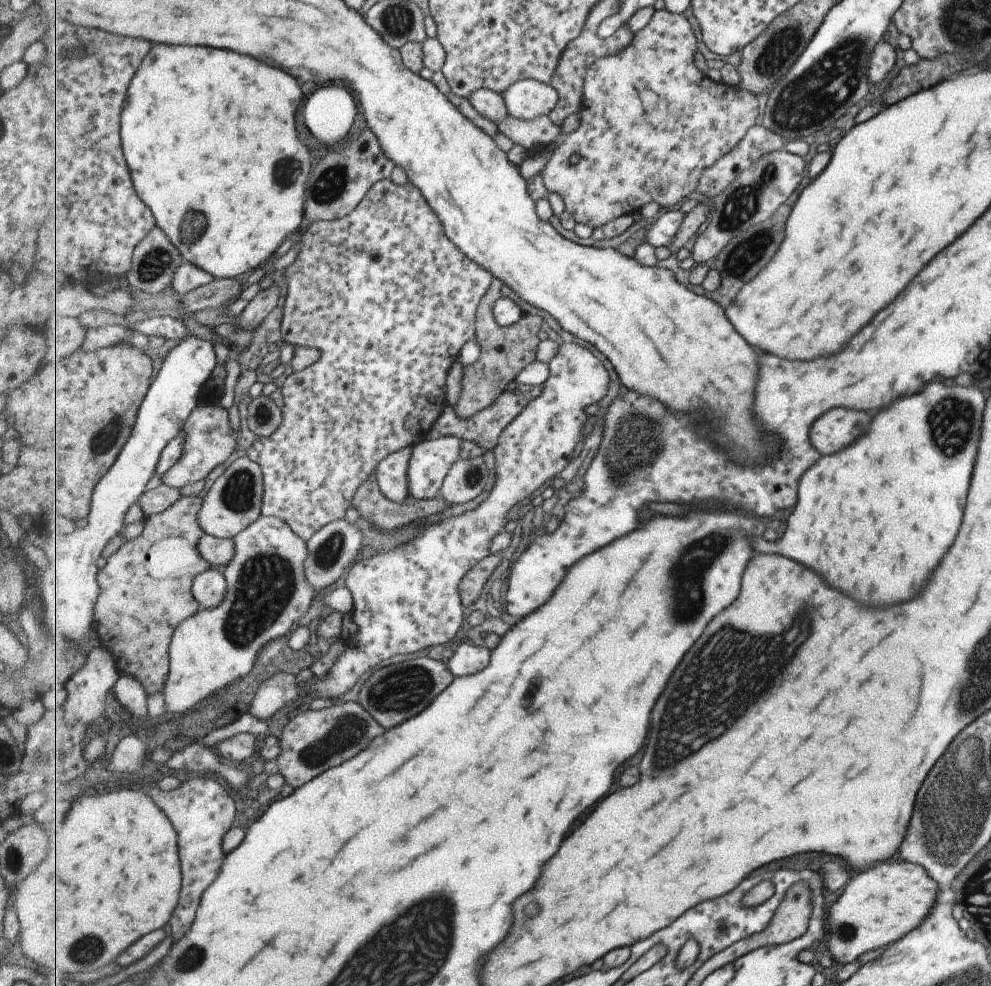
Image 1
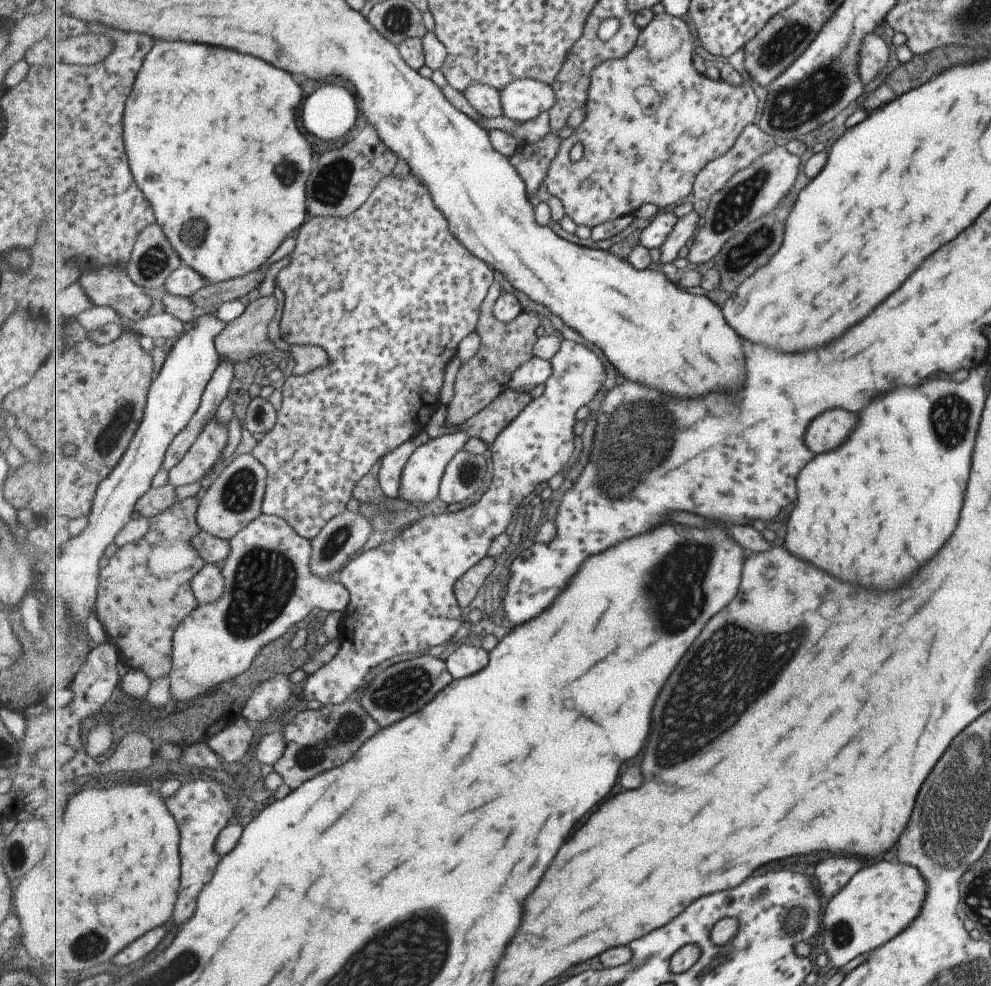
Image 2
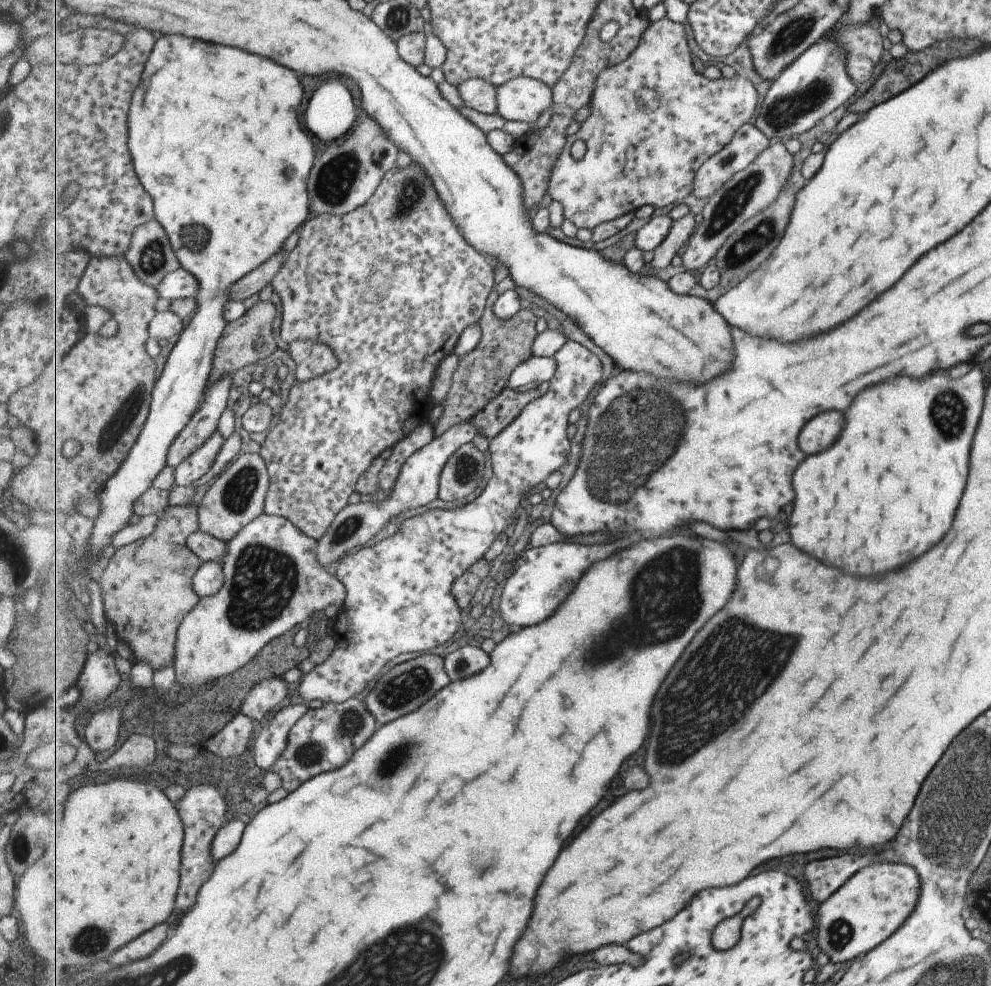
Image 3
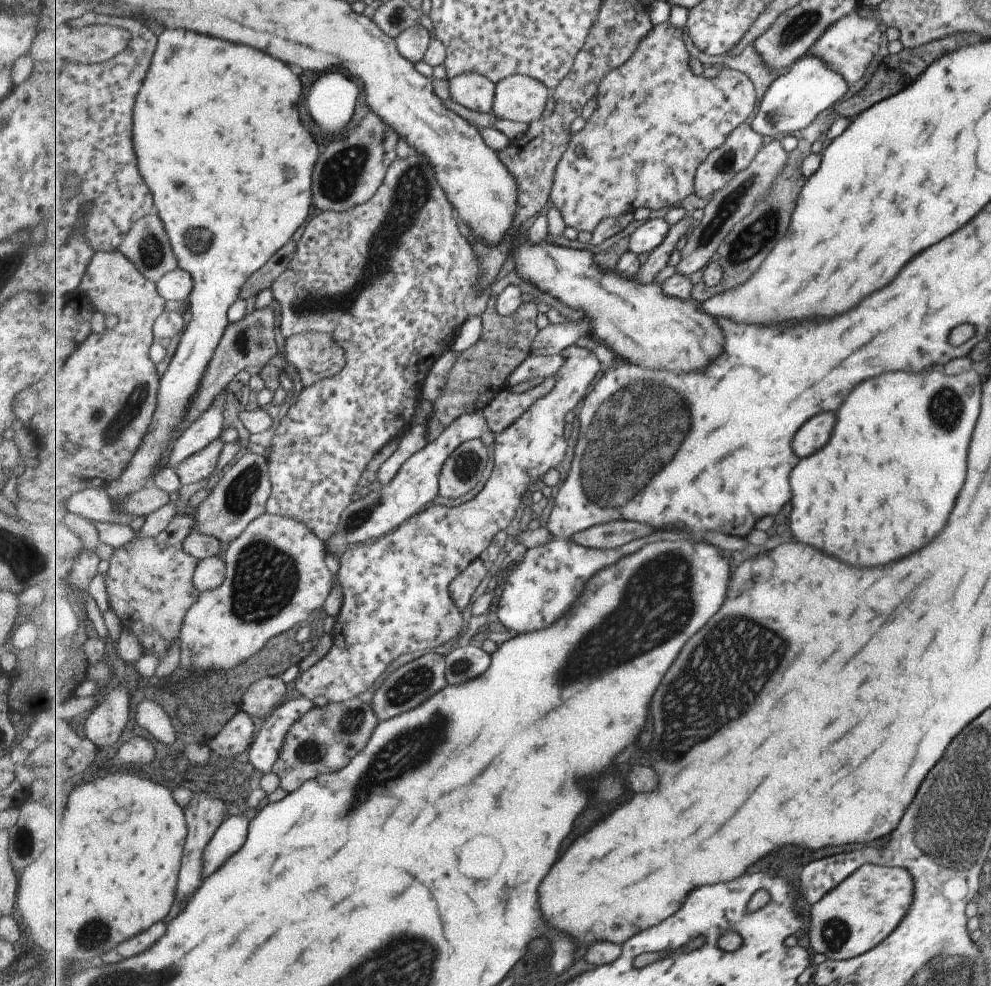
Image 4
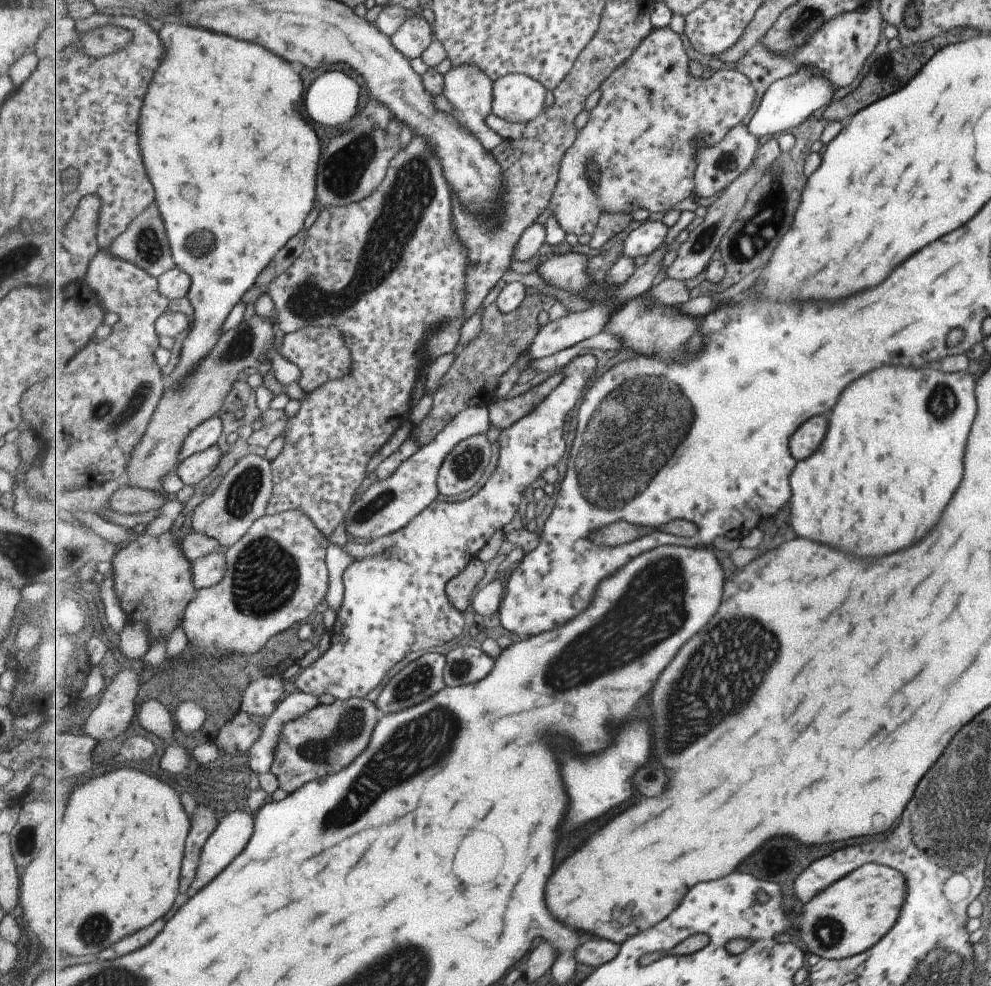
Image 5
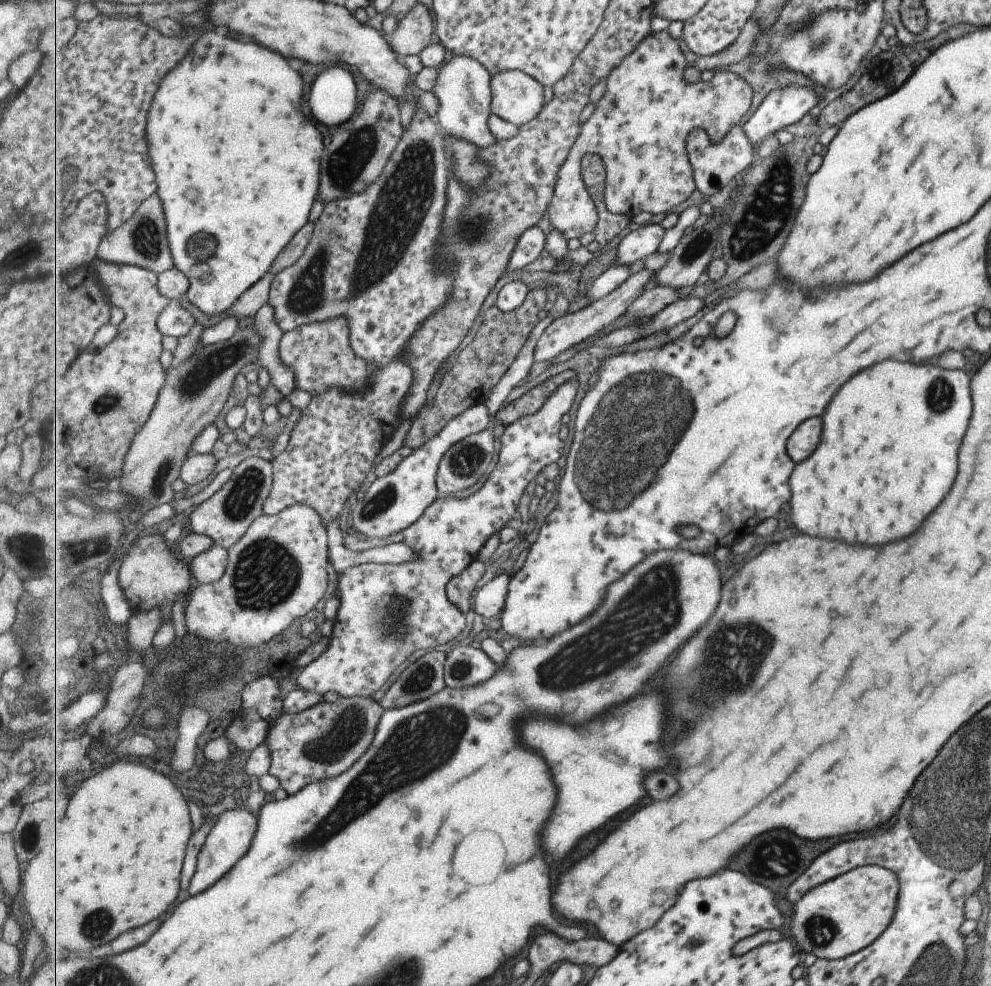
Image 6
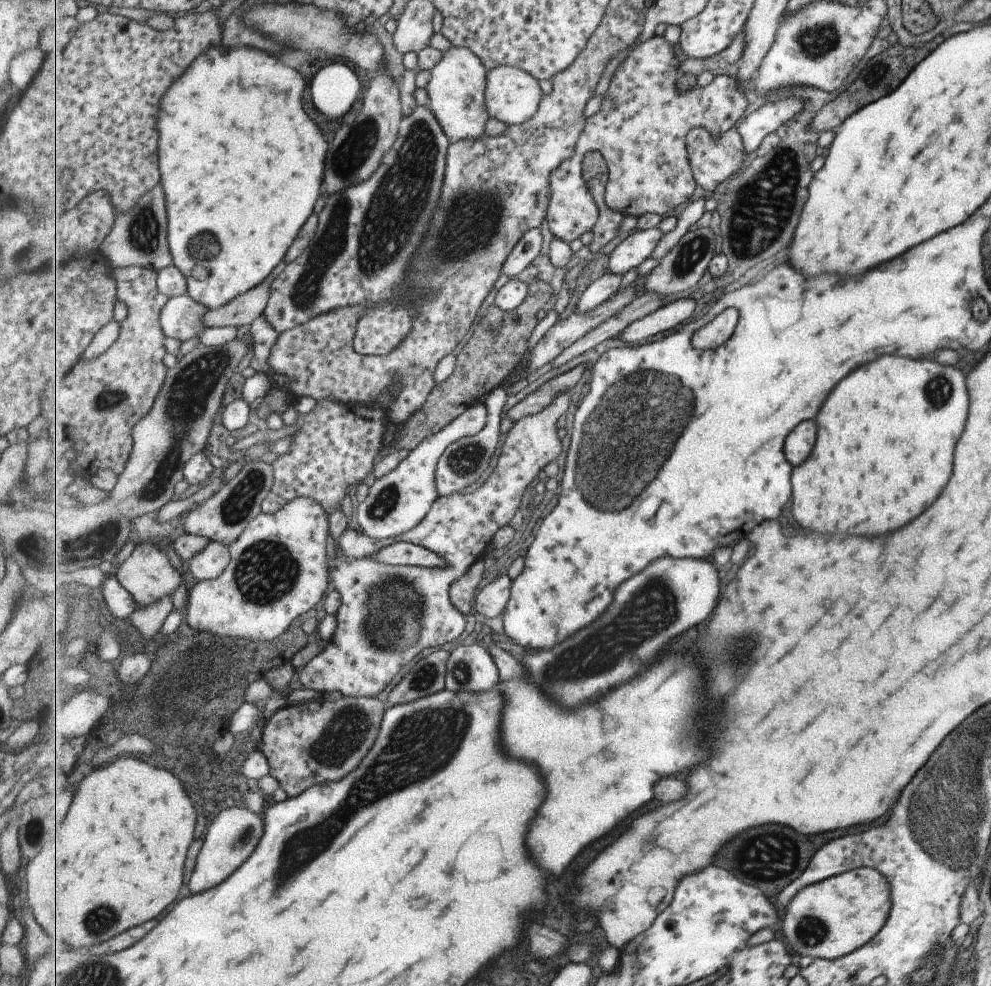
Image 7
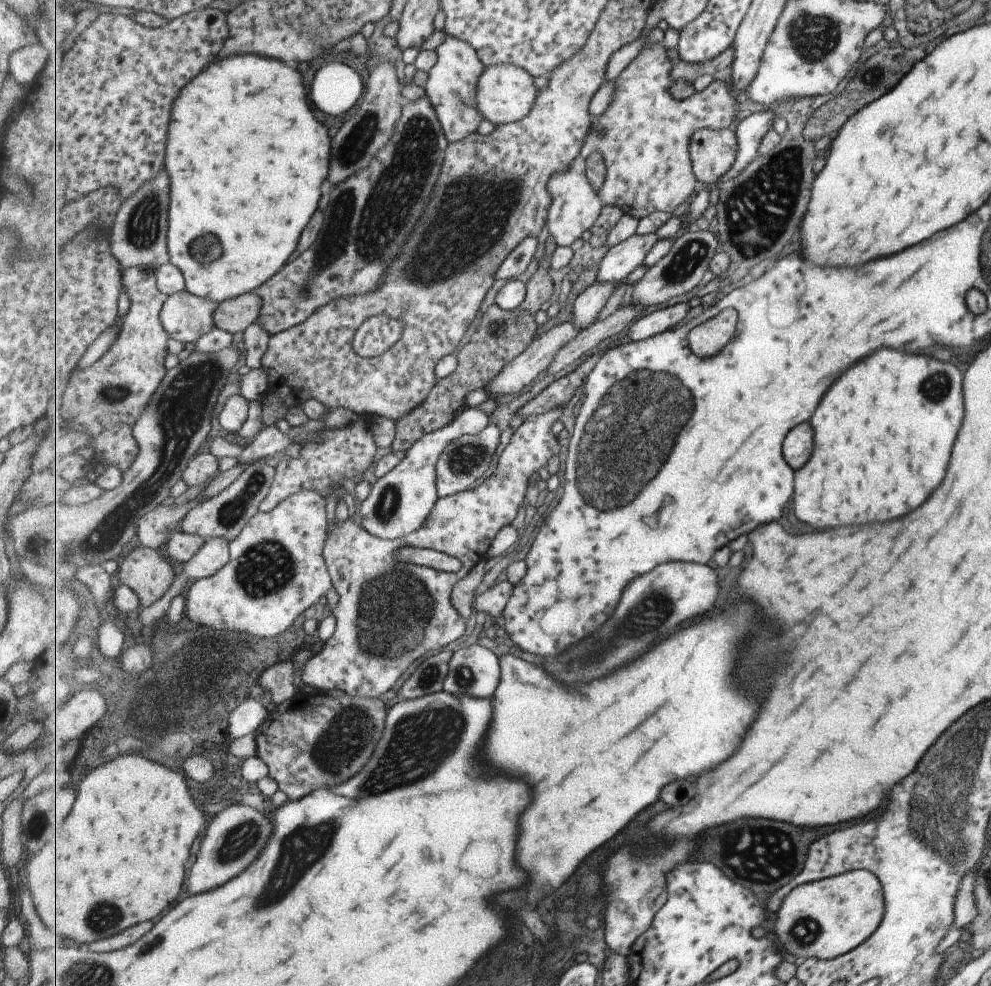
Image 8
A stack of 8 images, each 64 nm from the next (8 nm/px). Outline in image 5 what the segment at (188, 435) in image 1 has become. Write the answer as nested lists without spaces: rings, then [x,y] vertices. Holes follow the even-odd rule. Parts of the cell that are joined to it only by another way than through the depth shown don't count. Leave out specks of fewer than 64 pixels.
[[[217,446],[195,454],[178,466],[178,477],[185,485],[199,484],[203,478],[207,478],[219,466],[222,455],[223,453]]]

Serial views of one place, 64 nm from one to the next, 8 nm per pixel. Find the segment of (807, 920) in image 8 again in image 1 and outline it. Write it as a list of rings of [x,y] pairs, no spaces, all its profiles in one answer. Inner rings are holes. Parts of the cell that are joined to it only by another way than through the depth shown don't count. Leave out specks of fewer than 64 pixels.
[[[878,862],[852,874],[841,895],[829,908],[827,950],[835,964],[855,961],[863,952],[893,944],[925,922],[933,900],[937,898],[937,882],[921,866],[909,862]]]

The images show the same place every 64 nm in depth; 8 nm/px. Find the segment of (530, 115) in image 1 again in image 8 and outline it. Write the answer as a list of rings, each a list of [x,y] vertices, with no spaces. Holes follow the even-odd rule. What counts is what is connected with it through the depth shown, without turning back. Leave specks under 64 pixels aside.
[[[511,63],[486,67],[484,74],[481,74],[479,94],[476,97],[481,115],[495,125],[515,123],[526,118],[539,96],[539,90],[533,78],[528,71]]]

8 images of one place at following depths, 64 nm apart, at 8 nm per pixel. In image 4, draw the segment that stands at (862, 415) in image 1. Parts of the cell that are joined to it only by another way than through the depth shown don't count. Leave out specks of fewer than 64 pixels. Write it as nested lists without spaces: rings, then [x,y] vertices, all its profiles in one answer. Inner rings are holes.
[[[817,414],[817,418],[809,420],[805,424],[805,430],[797,434],[797,442],[793,442],[793,448],[797,450],[797,454],[801,454],[801,458],[811,456],[827,442],[831,428],[833,428],[833,414]]]

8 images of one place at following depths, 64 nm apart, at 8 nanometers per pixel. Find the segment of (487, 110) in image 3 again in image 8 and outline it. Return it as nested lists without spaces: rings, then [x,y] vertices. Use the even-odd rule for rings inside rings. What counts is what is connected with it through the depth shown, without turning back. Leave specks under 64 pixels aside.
[[[449,34],[435,52],[438,62],[428,74],[424,89],[436,108],[441,127],[444,128],[444,134],[451,144],[476,133],[479,124],[485,119],[481,115],[476,97],[479,94],[479,80],[486,67],[471,44]]]

